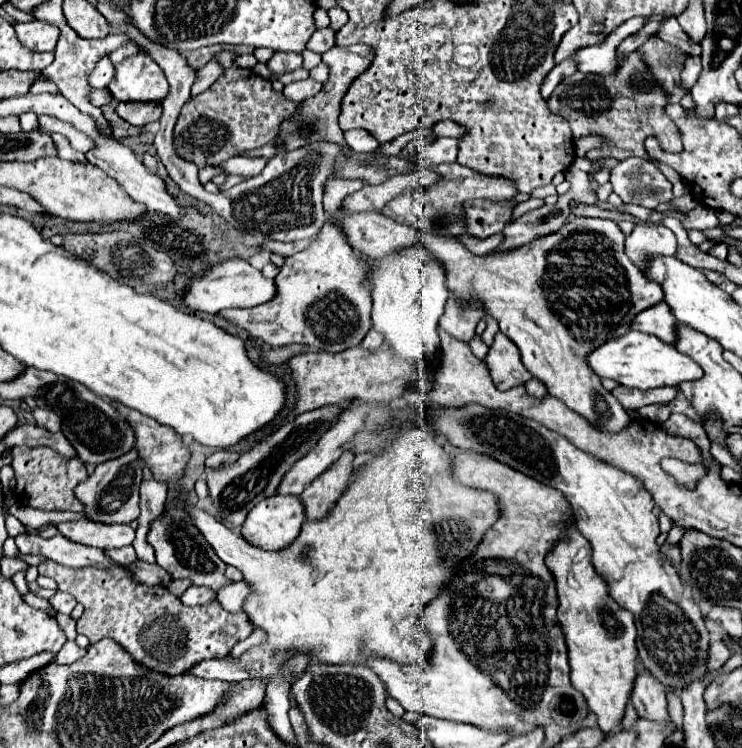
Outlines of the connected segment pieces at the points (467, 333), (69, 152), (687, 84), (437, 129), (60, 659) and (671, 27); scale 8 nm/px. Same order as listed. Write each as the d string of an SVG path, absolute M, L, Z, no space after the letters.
M450 293L446 311L440 317L440 327L448 331L452 337L468 343L474 337L476 323L484 317L482 309L474 309L474 307L478 305L470 305L470 309L466 309L464 305L458 305L458 301L454 301L454 293Z
M52 133L50 137L52 137L52 141L54 141L54 145L56 145L56 151L58 151L58 155L60 155L62 159L70 159L70 161L86 161L86 157L84 157L82 153L74 151L74 149L70 147L70 141L68 141L64 135Z
M692 56L688 58L681 73L681 85L686 89L691 89L696 83L701 70L702 63L700 56Z
M452 121L436 123L432 129L436 137L460 137L462 135L462 125L454 125Z
M66 641L64 647L54 655L52 663L58 663L58 665L68 665L68 663L74 663L78 661L82 655L86 653L86 649L80 649L74 641Z
M670 17L670 19L664 19L664 21L662 21L662 29L660 29L658 37L660 37L662 41L670 43L670 45L680 47L682 51L686 51L686 53L690 53L690 55L700 55L700 53L702 53L700 43L692 41L692 39L684 33L684 29L682 29L680 23L676 21L676 17Z

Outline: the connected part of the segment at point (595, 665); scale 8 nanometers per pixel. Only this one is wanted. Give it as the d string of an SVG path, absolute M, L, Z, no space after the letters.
M576 527L568 529L568 541L560 541L554 551L546 557L546 565L552 571L558 587L558 619L562 631L566 633L568 645L568 659L570 659L570 681L572 685L586 697L590 711L598 717L600 729L616 729L616 723L622 723L626 705L630 701L630 689L634 687L634 677L638 675L638 653L636 653L636 627L634 615L616 605L616 601L608 595L608 583L594 571L592 567L592 547L590 543L578 533Z

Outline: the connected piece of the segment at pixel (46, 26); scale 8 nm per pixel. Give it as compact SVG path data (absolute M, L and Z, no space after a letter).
M28 21L28 23L14 23L16 35L28 49L34 51L54 51L56 41L60 37L60 29L48 21Z

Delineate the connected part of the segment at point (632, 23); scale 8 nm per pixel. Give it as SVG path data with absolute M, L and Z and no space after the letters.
M632 17L626 23L622 23L602 45L594 45L594 47L586 47L576 51L574 55L574 63L578 67L578 71L584 73L616 73L618 61L616 61L616 47L628 37L628 31L638 31L644 23L648 21L648 17Z

